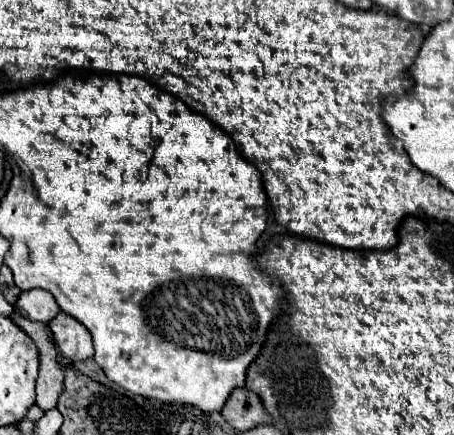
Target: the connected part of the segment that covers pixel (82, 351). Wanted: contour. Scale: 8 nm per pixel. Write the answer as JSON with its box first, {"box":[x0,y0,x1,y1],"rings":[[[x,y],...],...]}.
{"box":[48,313,94,361],"rings":[[[60,313],[56,319],[52,319],[48,323],[54,341],[58,345],[58,349],[62,351],[62,355],[70,361],[84,361],[90,359],[94,353],[92,347],[92,337],[88,333],[88,329],[84,329],[84,325],[80,325],[80,321],[76,321],[72,315],[68,313]]]}

